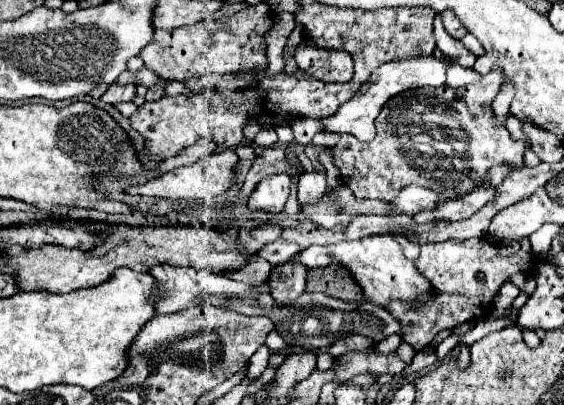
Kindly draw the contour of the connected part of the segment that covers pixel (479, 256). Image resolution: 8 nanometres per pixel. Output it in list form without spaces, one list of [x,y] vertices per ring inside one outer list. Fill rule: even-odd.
[[[448,239],[444,243],[422,245],[416,267],[432,281],[432,285],[436,285],[436,301],[432,301],[432,305],[422,305],[420,309],[408,309],[408,305],[400,305],[400,301],[388,307],[388,311],[402,323],[404,341],[416,351],[426,347],[436,333],[486,315],[492,307],[494,295],[508,277],[516,273],[530,275],[534,271],[532,251],[520,249],[512,255],[502,255],[496,245],[482,243],[480,239]]]

